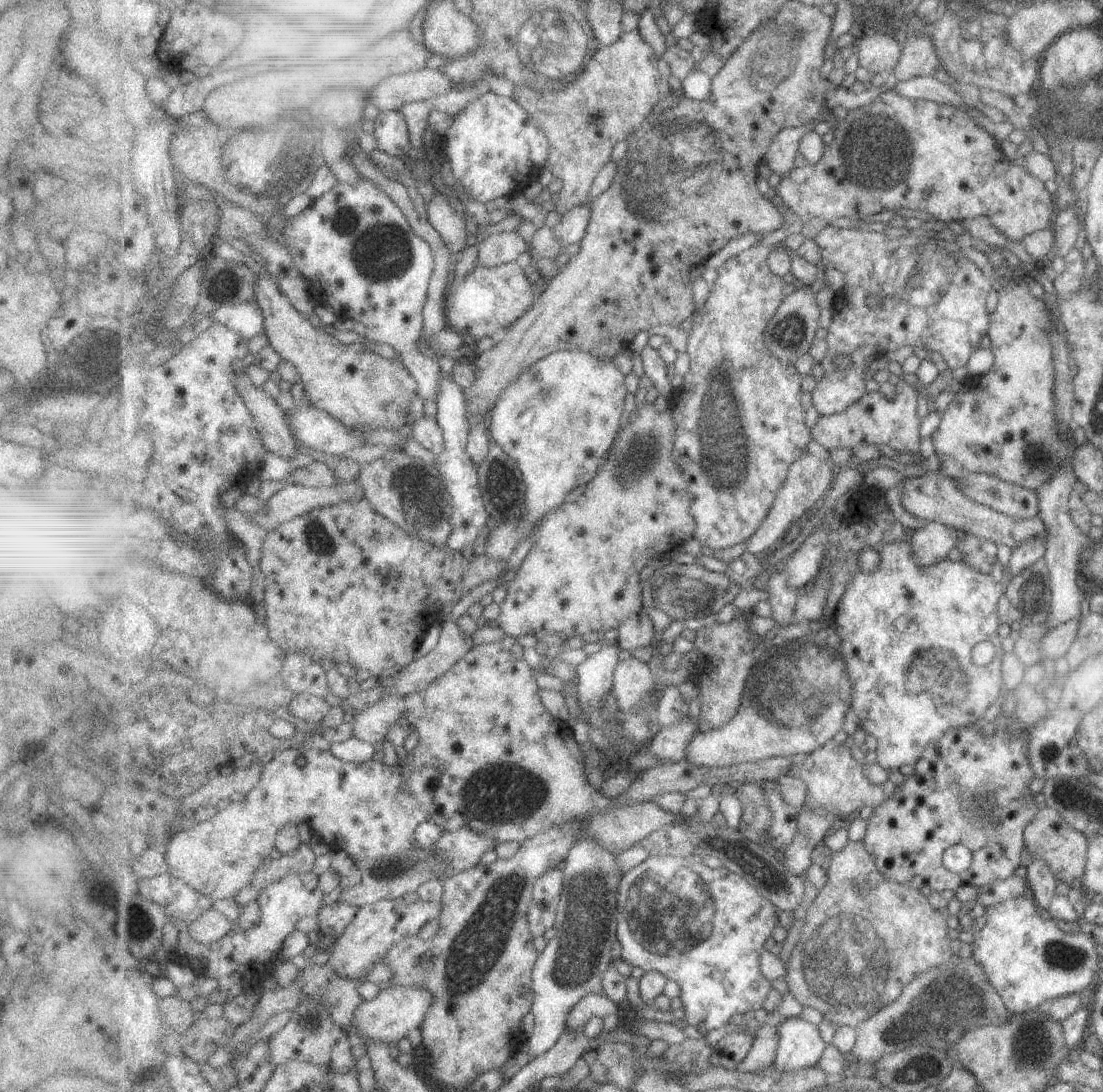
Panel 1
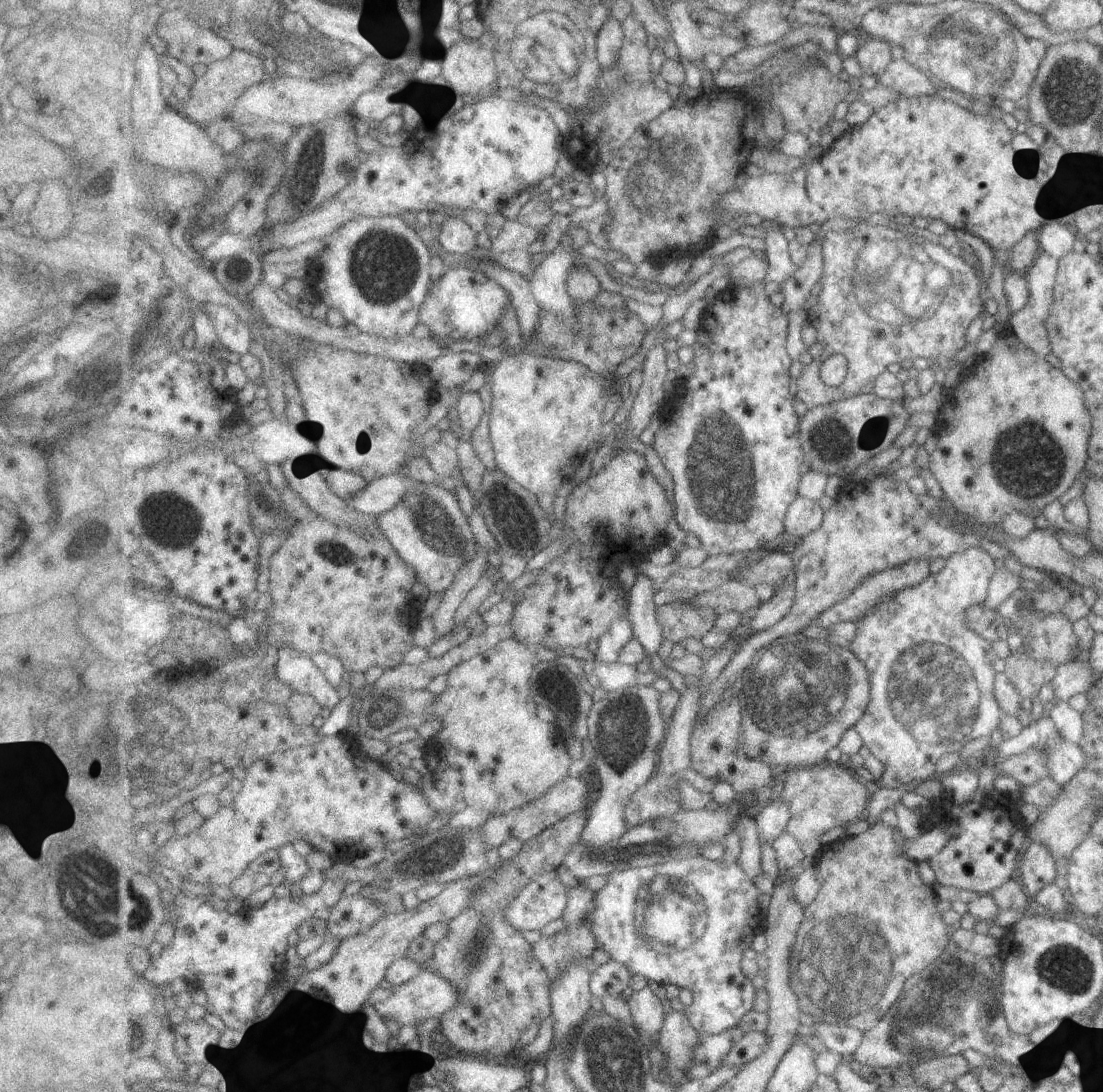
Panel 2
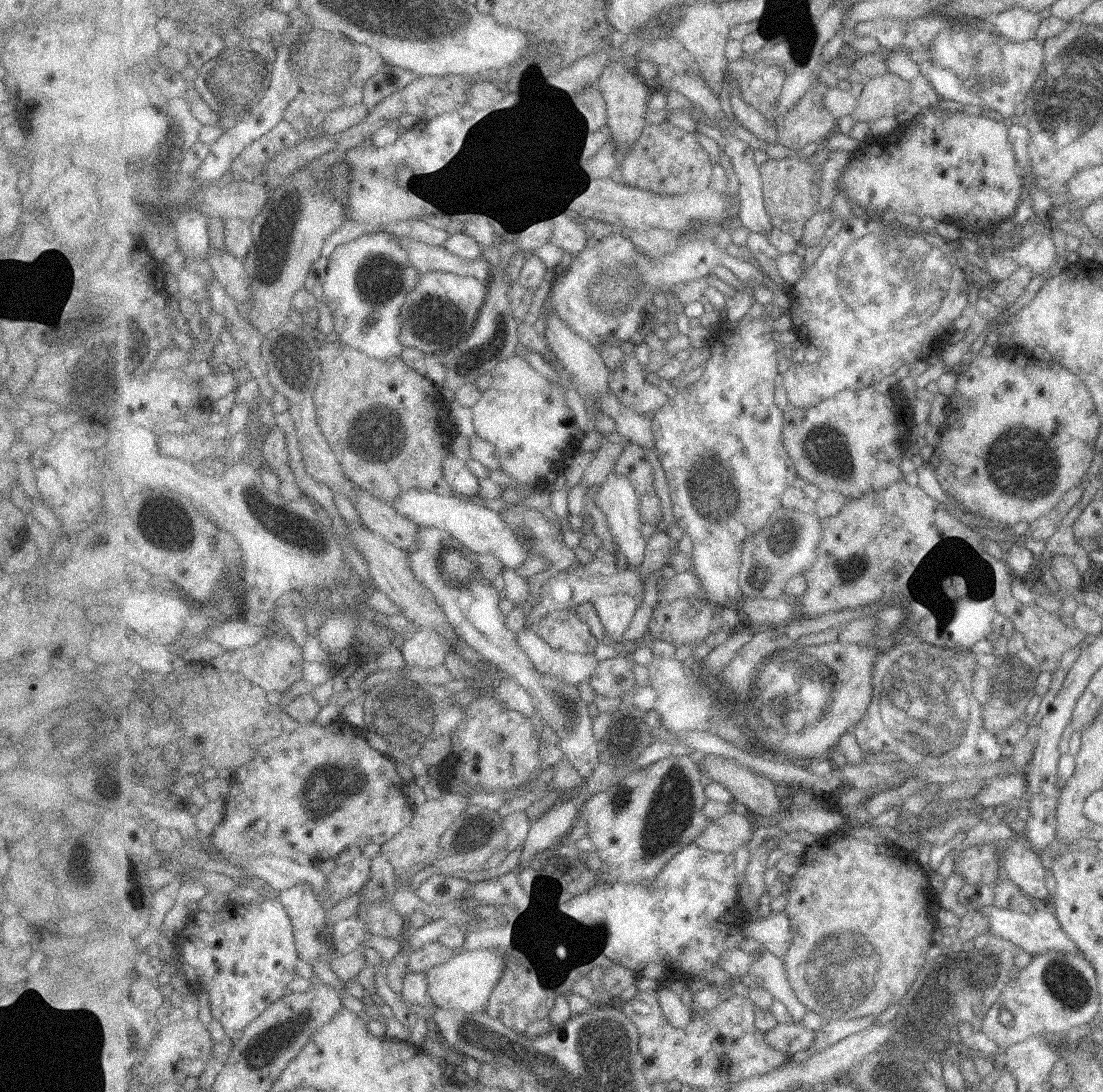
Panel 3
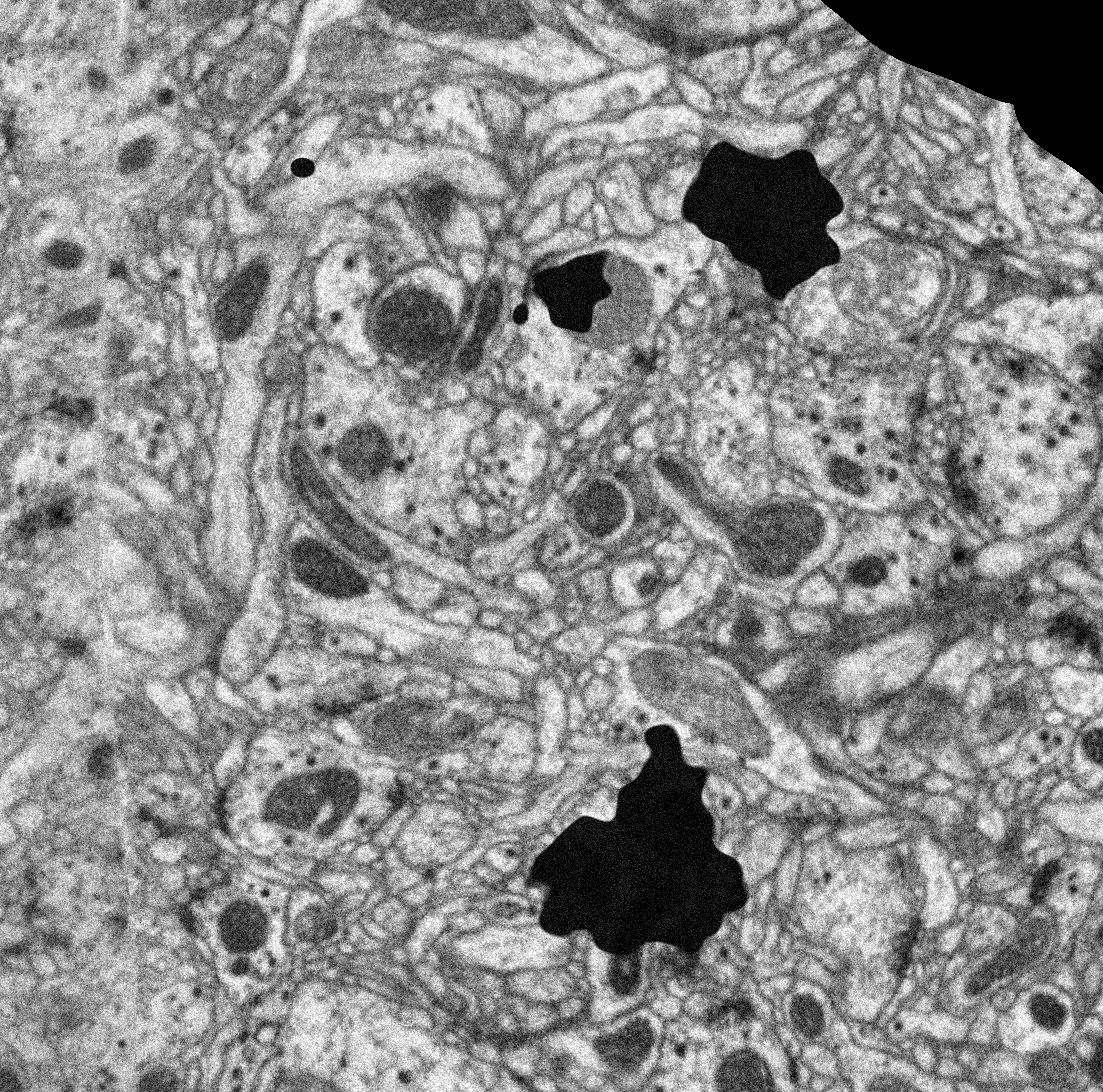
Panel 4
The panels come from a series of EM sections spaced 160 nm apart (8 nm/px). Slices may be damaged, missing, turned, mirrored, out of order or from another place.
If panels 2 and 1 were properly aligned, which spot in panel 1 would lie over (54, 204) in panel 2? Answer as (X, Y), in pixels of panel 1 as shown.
(54, 204)

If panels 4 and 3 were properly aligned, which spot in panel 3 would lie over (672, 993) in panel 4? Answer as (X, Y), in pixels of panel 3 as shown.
(643, 989)

